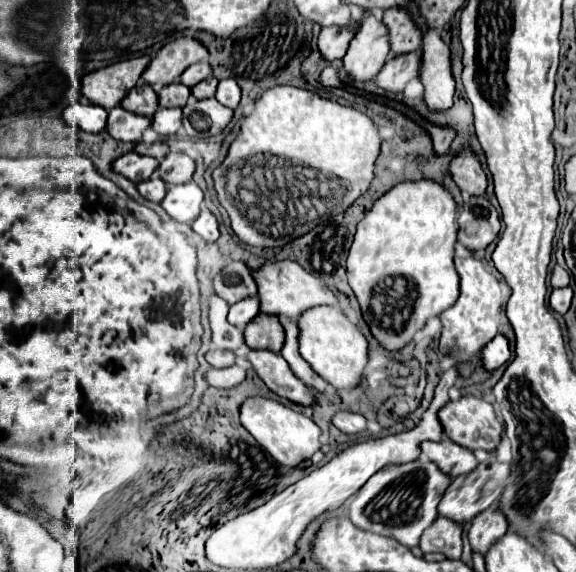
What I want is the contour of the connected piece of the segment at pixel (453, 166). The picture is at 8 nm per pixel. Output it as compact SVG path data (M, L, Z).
M462 147L454 159L450 161L450 175L454 183L462 189L468 191L470 195L484 195L488 187L486 173L476 157L476 153L470 147Z

